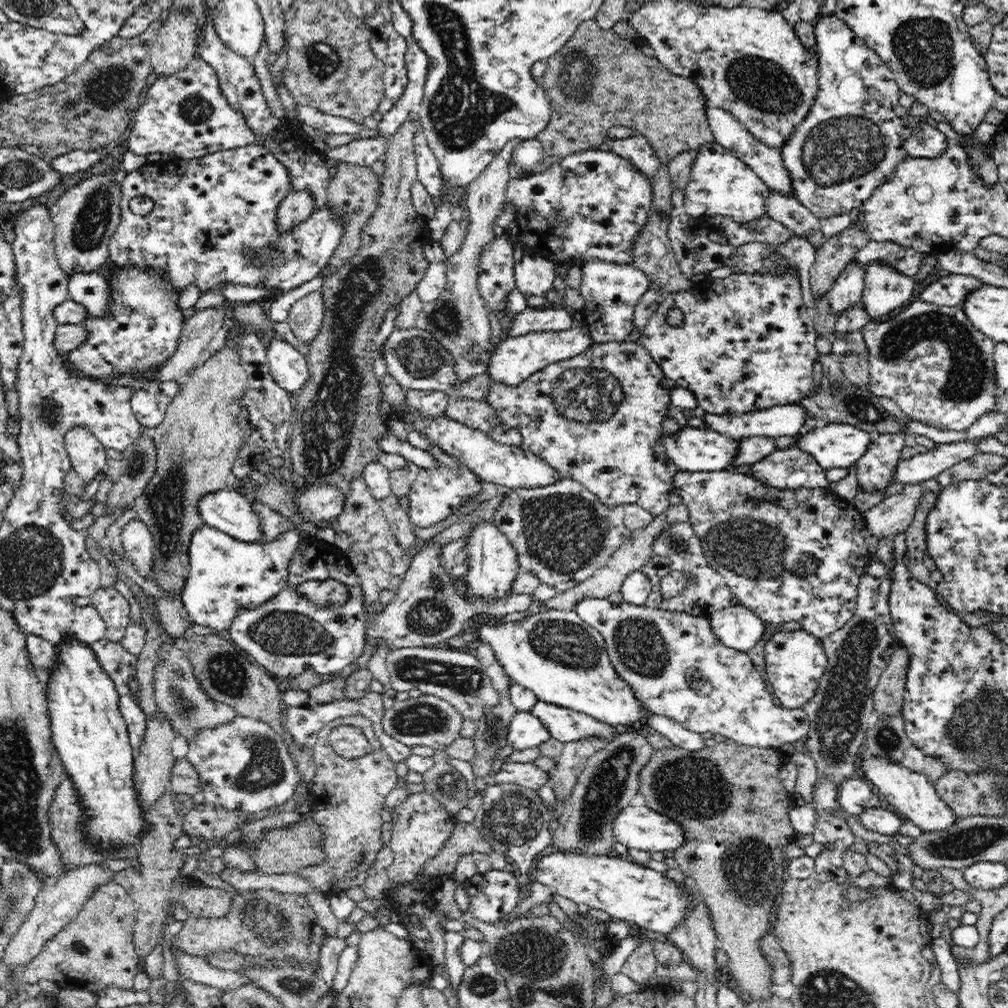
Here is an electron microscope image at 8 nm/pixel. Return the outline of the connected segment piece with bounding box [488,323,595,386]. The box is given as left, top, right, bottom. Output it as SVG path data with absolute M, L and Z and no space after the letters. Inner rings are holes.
M578 323L568 330L536 331L520 336L508 336L507 339L500 341L494 347L488 372L491 375L491 380L516 386L524 378L528 378L528 374L532 374L532 372L536 372L536 370L552 364L552 362L558 362L560 359L572 358L582 354L594 343L594 337L591 335L588 326L584 323Z

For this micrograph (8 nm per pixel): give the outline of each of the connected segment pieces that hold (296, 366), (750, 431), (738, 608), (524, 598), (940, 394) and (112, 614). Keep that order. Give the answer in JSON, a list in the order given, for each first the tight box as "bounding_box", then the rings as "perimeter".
[{"bounding_box":[266,336,308,395],"perimeter":[[[280,336],[266,344],[266,356],[273,379],[292,395],[300,390],[308,378],[305,356]]]},{"bounding_box":[706,402,807,438],"perimeter":[[[800,402],[778,405],[763,411],[756,411],[739,417],[721,417],[706,415],[708,427],[716,432],[728,434],[734,438],[750,436],[796,436],[806,422],[807,410]]]},{"bounding_box":[706,603,765,654],"perimeter":[[[738,603],[709,614],[706,619],[714,640],[741,654],[746,654],[765,636],[763,620]]]},{"bounding_box":[352,545,535,669],"perimeter":[[[430,545],[420,551],[412,561],[410,568],[402,579],[400,588],[395,592],[394,598],[384,605],[384,609],[378,612],[370,604],[363,600],[365,612],[364,622],[364,646],[363,652],[353,659],[352,666],[364,669],[378,646],[386,646],[390,651],[402,647],[427,646],[448,642],[452,636],[461,634],[462,625],[474,614],[488,613],[494,619],[500,620],[506,614],[512,612],[523,614],[530,604],[535,601],[533,593],[514,594],[505,598],[505,601],[495,603],[482,603],[482,601],[466,600],[455,583],[455,578],[446,573],[438,559],[438,546]]]},{"bounding_box":[861,299,999,430],"perimeter":[[[919,299],[918,301],[912,302],[909,307],[906,307],[899,313],[891,321],[884,323],[869,322],[866,326],[862,327],[861,331],[864,333],[870,351],[868,359],[871,381],[868,389],[876,396],[887,396],[891,398],[903,410],[904,415],[911,420],[918,420],[922,424],[935,426],[942,430],[966,430],[966,428],[972,426],[983,414],[992,410],[994,398],[999,392],[996,385],[994,385],[993,352],[995,342],[991,338],[988,338],[981,330],[974,327],[974,324],[968,319],[966,313],[964,313],[964,308],[960,306],[936,305],[935,303]]]},{"bounding_box":[76,585,130,643],"perimeter":[[[101,585],[90,594],[90,596],[76,596],[76,606],[92,606],[100,618],[105,622],[105,639],[110,642],[119,643],[126,634],[130,624],[130,602],[124,598],[124,594],[118,592],[113,586],[107,589]]]}]

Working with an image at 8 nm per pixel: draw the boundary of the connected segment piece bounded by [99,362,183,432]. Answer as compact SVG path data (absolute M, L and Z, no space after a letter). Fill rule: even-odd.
M162 362L144 371L132 370L99 377L103 383L128 386L133 390L130 407L144 431L154 432L162 424L166 409L181 391L183 379L164 380L159 377L164 365L165 362Z

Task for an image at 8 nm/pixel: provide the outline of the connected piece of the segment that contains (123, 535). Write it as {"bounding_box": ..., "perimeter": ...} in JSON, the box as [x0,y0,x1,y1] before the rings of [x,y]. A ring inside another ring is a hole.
{"bounding_box":[120,520,152,579],"perimeter":[[[140,520],[131,521],[120,532],[122,556],[132,563],[138,575],[152,579],[152,537]]]}

